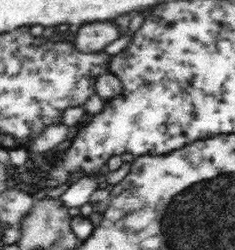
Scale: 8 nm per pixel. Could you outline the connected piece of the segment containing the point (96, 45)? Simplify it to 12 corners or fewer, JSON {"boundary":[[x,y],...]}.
{"boundary":[[114,22],[84,24],[75,45],[102,51],[118,38]]}

